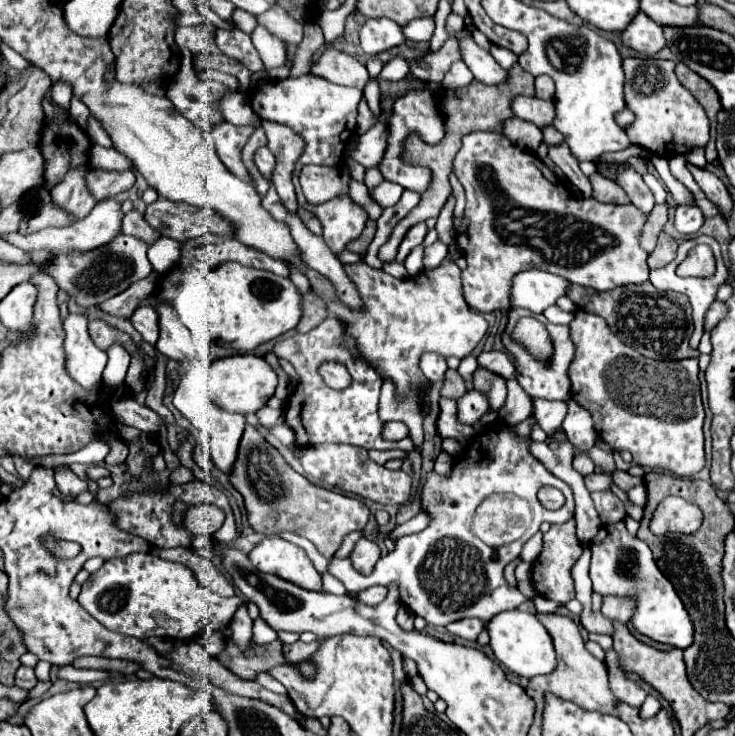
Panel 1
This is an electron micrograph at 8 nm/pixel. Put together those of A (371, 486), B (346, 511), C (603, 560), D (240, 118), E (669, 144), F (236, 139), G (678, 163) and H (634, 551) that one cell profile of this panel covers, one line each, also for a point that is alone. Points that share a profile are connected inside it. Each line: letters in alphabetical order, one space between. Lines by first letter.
A
B
C H
D
E
F
G

